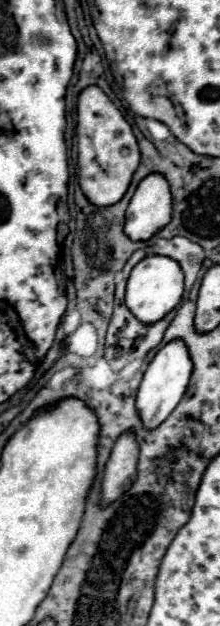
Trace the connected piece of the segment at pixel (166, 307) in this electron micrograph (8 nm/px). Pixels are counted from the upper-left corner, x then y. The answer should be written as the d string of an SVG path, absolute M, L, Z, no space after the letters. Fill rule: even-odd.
M147 256L131 270L125 304L139 322L153 324L159 322L165 314L169 314L181 302L181 296L183 296L183 272L179 264L175 264L175 260L167 256Z

